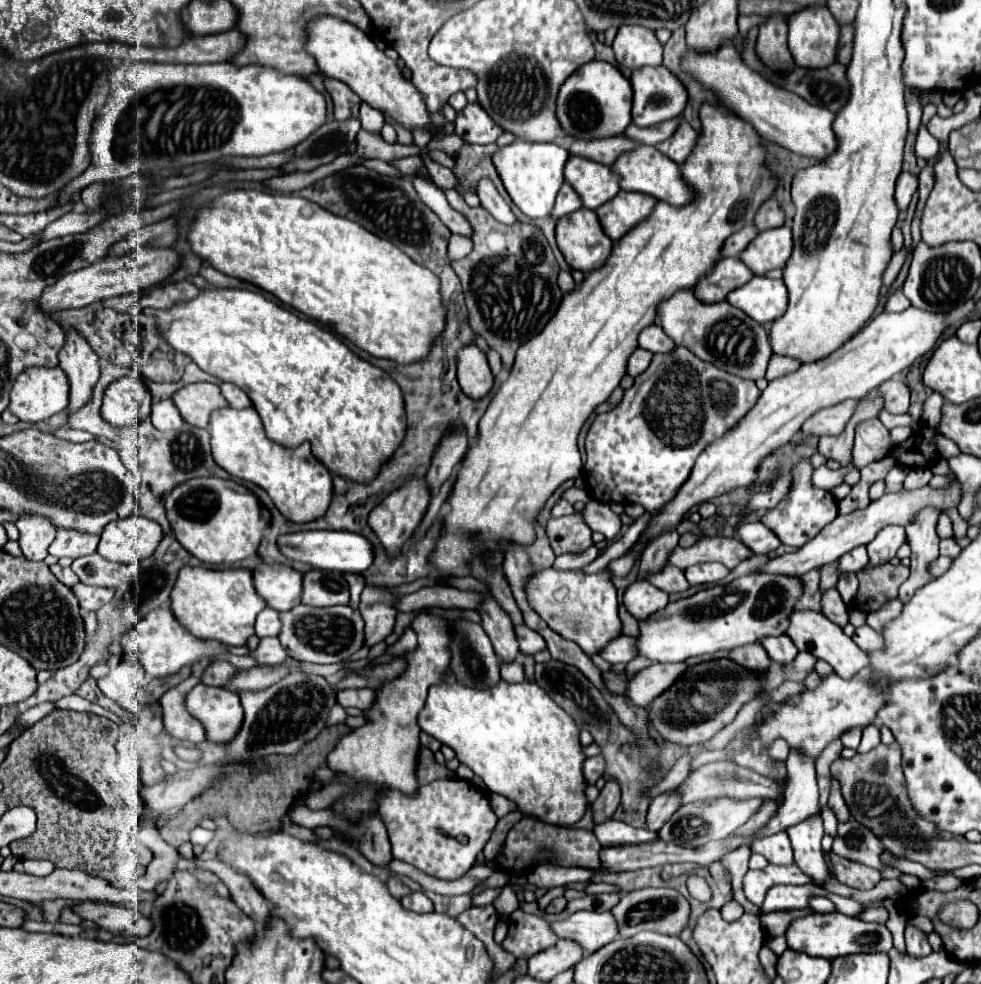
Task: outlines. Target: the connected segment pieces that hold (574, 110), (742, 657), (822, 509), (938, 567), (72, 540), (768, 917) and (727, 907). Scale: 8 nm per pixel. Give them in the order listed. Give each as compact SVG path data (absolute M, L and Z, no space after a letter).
M590 61L576 69L560 87L556 101L556 115L566 133L576 139L604 139L624 133L630 125L632 85L630 81L606 61Z
M750 643L750 645L744 645L744 647L736 647L730 653L730 659L736 665L752 671L754 675L764 675L766 669L770 667L770 657L760 643Z
M802 459L792 475L794 475L794 483L792 483L792 491L790 495L778 503L778 507L770 509L764 517L762 517L762 523L768 525L776 535L778 539L784 543L784 545L790 545L790 547L802 547L806 545L810 539L814 539L822 527L826 527L830 521L836 519L838 515L838 507L836 507L836 499L828 493L828 491L822 491L822 489L816 489L810 481L812 477L812 465L810 465L810 459Z
M938 557L932 565L930 565L930 573L934 577L940 577L942 573L946 573L946 569L952 565L952 559L950 557Z
M58 529L54 543L50 545L50 555L54 557L84 557L96 553L98 547L98 535L86 535L86 533L76 533L68 529Z
M806 909L806 911L770 911L770 913L760 915L760 923L762 923L762 929L766 929L766 933L770 937L776 937L776 935L786 933L790 921L794 921L806 913L812 913L812 911L810 909Z
M730 899L728 903L724 903L724 907L722 907L720 911L722 911L722 917L724 917L726 921L736 921L736 919L740 919L740 917L742 917L744 907L742 907L738 901Z

